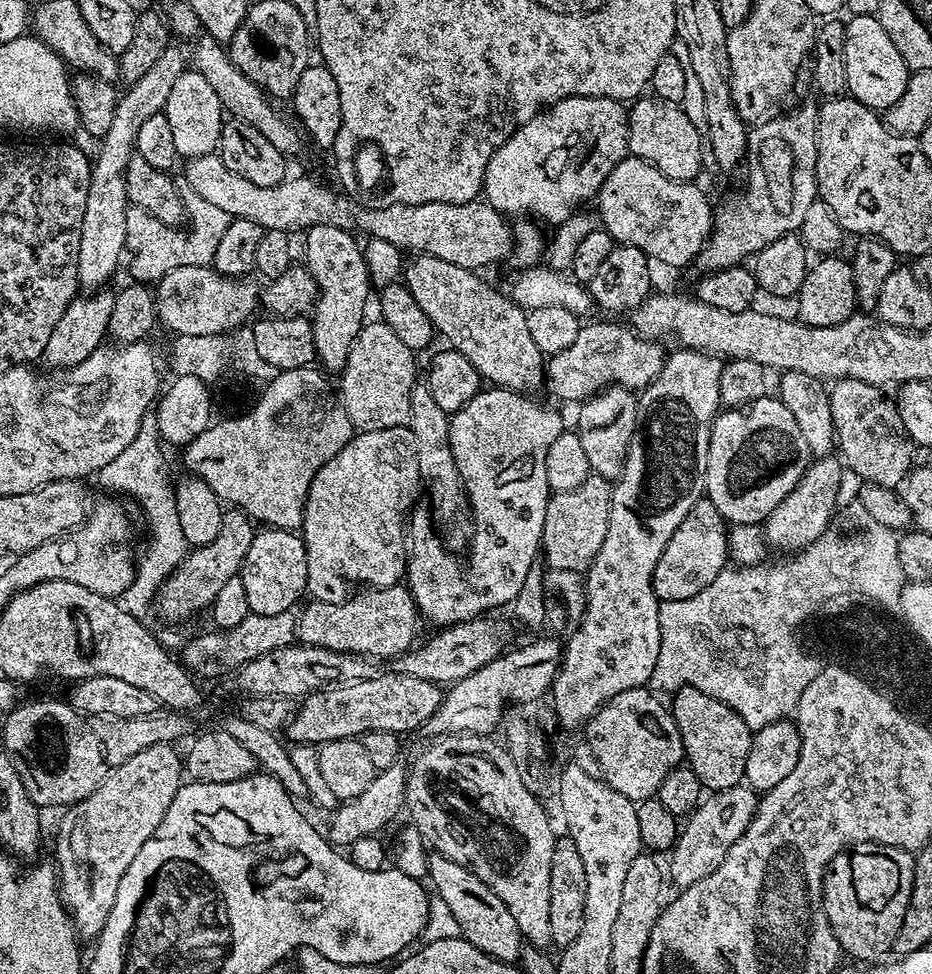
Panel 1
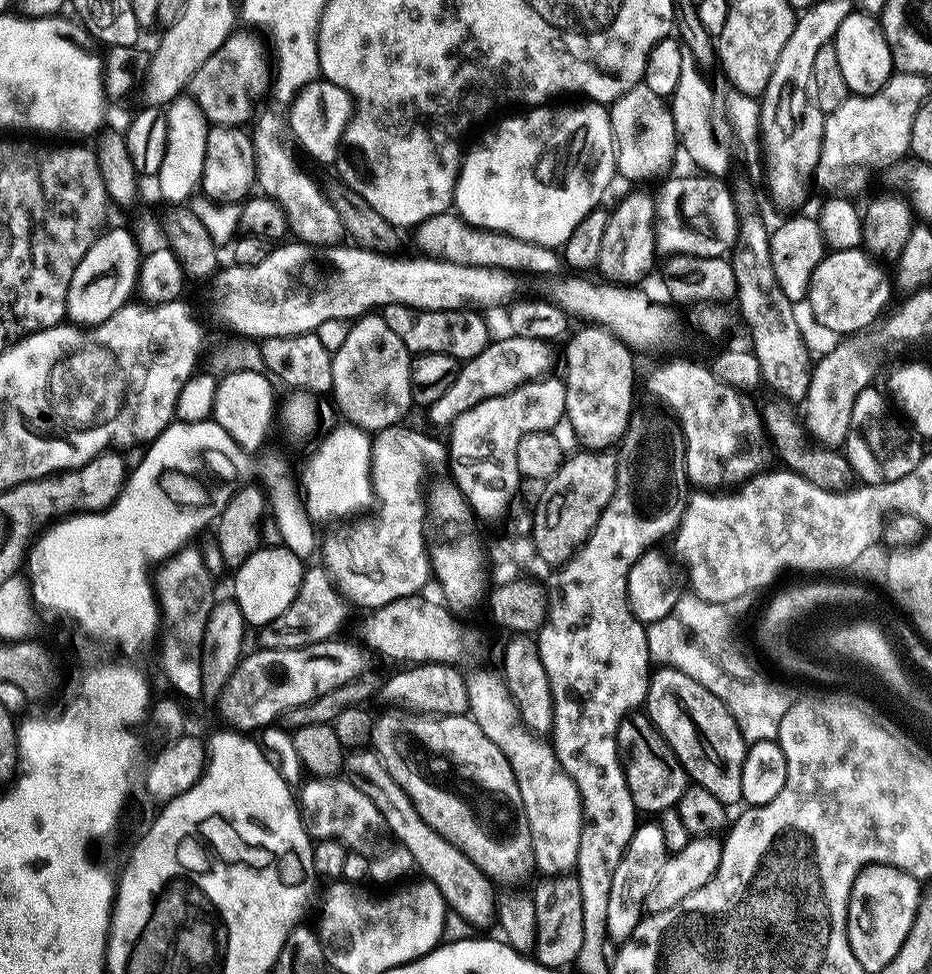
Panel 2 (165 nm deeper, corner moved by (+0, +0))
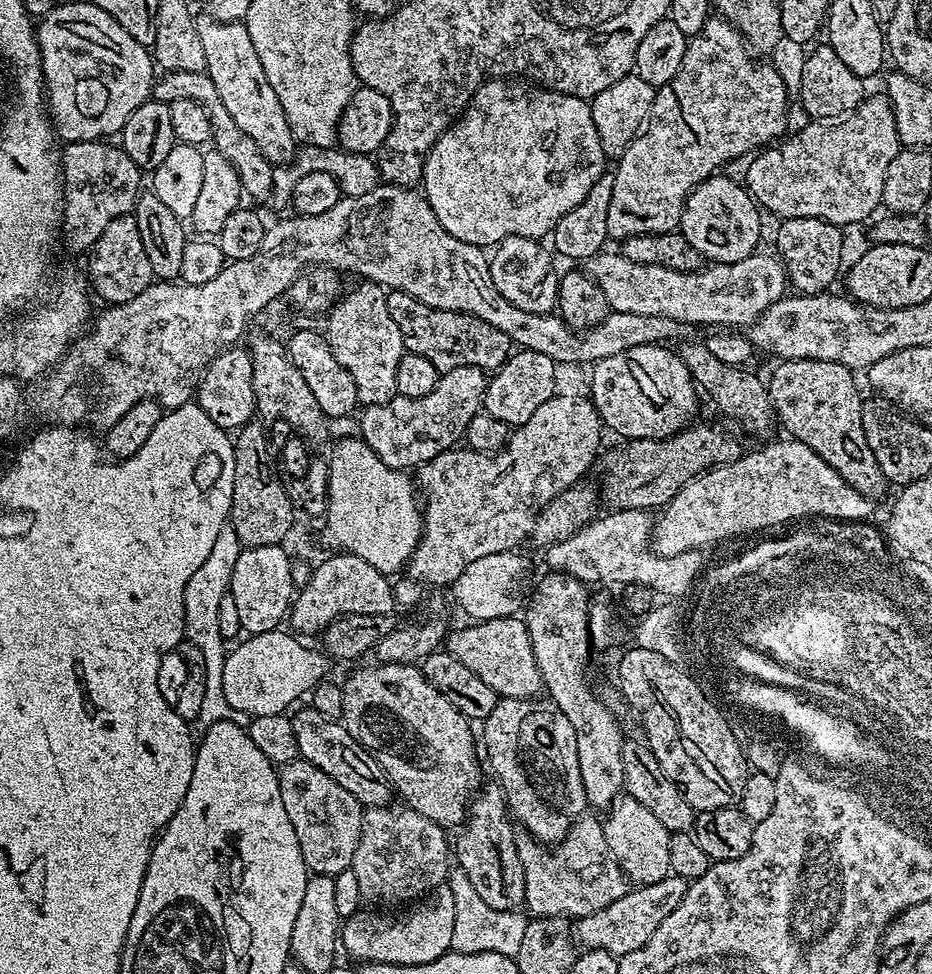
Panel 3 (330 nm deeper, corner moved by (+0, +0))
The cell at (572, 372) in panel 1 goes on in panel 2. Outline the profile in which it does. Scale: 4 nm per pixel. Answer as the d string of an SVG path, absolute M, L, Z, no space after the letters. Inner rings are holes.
M508 334L505 340L493 339L474 358L460 364L460 373L454 378L450 390L438 398L438 402L427 405L428 420L432 424L451 426L466 410L478 406L478 402L486 402L486 398L494 398L498 394L506 394L527 380L541 379L549 371L552 364L552 352L547 343L534 338L522 338L515 334Z

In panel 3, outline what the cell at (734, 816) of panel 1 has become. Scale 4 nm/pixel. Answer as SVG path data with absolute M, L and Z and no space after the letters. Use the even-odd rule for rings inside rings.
M670 874L653 884L629 887L628 892L618 898L618 902L610 902L610 906L575 921L574 936L579 947L584 950L606 950L610 955L619 958L646 946L650 934L654 934L654 930L662 926L662 918L666 918L670 910L683 902L688 886L689 881Z

